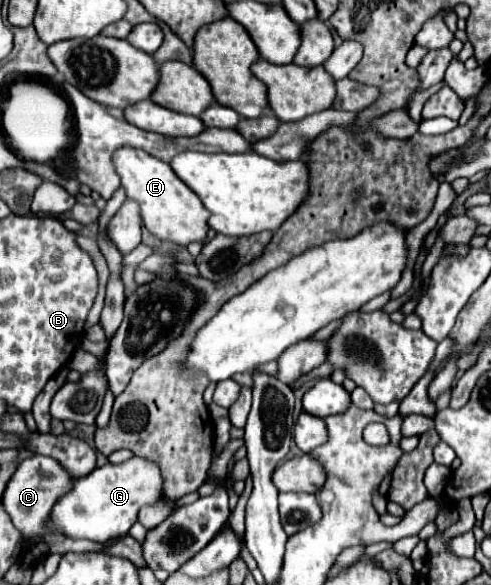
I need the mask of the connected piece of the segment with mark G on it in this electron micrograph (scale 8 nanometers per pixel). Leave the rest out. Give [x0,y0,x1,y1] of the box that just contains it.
[50,456,164,542]

